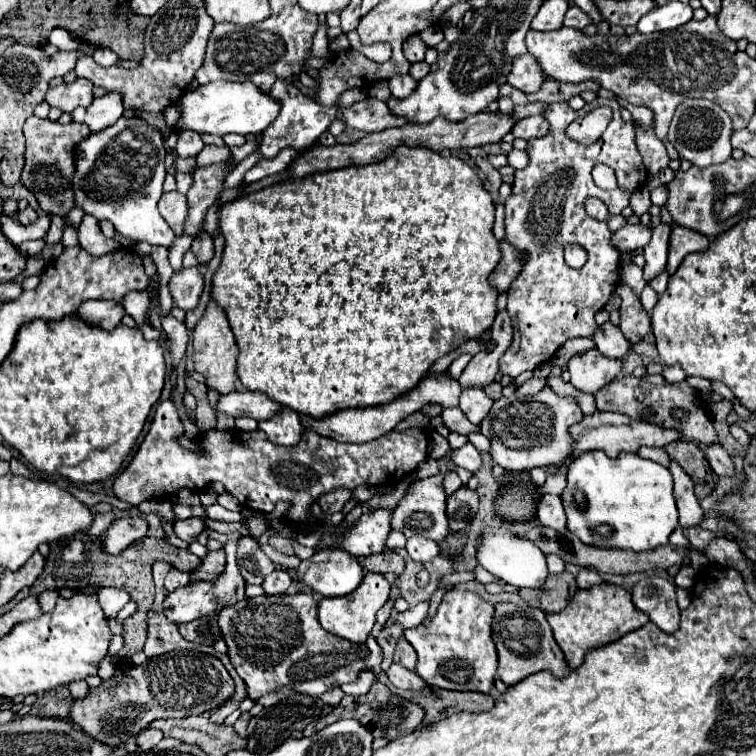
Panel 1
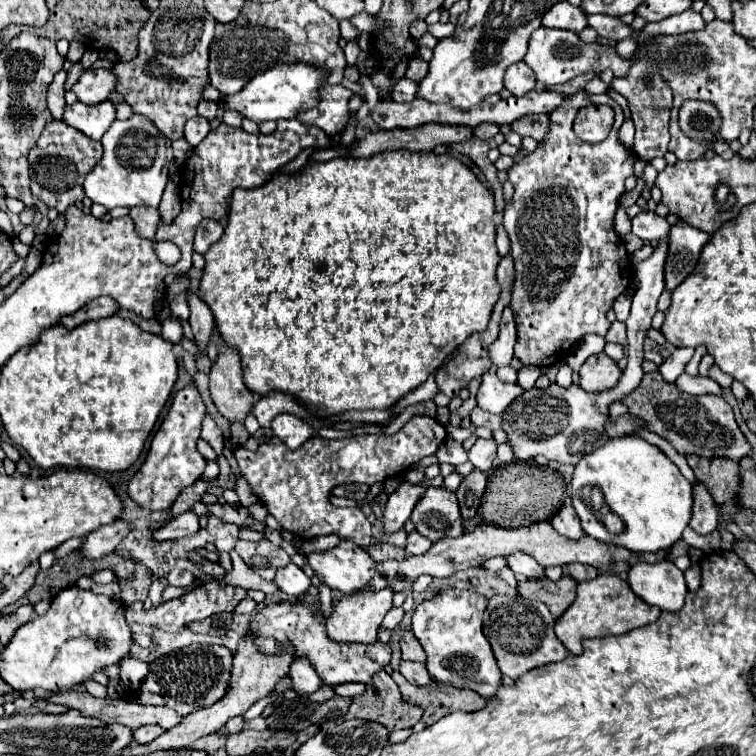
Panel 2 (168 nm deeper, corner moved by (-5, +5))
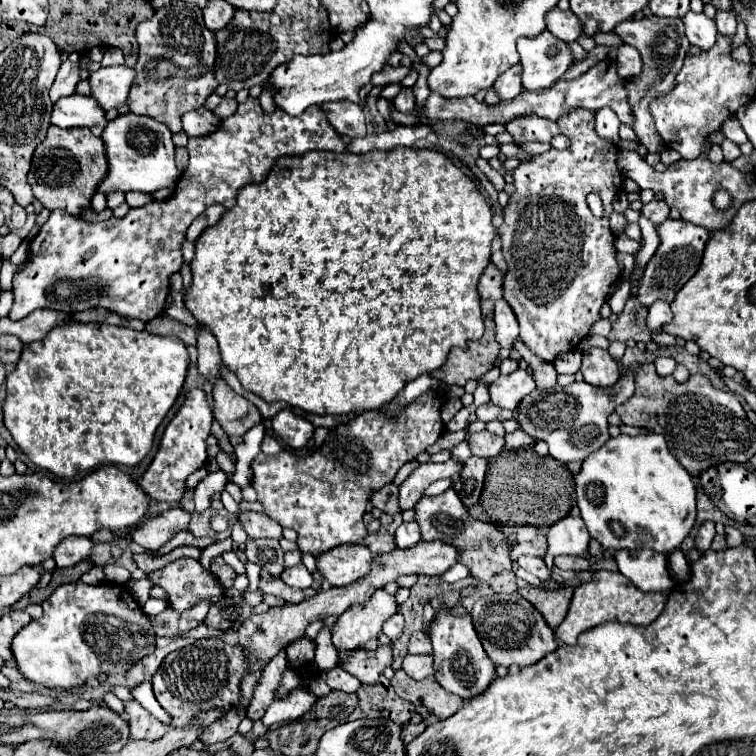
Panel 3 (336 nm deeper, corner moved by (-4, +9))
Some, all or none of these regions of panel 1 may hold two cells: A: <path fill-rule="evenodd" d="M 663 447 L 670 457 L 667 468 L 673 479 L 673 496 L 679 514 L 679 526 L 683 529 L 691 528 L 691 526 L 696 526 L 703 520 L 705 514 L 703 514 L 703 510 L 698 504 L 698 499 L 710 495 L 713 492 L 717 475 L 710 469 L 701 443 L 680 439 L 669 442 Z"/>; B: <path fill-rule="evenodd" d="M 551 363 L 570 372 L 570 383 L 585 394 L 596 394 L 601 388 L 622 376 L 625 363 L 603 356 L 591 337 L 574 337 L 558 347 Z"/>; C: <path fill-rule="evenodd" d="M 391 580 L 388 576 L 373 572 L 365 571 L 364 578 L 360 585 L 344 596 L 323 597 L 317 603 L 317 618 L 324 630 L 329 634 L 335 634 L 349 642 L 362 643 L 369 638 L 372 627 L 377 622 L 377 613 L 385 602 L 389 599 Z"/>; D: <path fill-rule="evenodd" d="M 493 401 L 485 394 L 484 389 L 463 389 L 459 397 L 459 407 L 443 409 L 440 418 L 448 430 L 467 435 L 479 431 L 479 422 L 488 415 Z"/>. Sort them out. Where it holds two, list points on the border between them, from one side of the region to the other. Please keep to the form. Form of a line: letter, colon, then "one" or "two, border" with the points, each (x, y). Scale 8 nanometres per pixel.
A: two, border (670, 459), (673, 459), (691, 479), (693, 492), (697, 499)
B: two, border (594, 347), (589, 347), (576, 353), (567, 362), (567, 368)
C: one
D: two, border (459, 406), (461, 412), (473, 424), (478, 425)

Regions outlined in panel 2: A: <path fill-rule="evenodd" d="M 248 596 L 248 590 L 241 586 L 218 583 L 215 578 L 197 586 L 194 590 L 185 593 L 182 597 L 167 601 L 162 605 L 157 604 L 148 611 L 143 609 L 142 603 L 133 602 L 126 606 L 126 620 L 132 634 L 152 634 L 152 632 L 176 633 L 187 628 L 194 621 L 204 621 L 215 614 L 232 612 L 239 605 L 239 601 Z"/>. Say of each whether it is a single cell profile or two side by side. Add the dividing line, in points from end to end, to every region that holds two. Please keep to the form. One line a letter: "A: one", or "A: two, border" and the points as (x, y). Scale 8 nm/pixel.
A: one

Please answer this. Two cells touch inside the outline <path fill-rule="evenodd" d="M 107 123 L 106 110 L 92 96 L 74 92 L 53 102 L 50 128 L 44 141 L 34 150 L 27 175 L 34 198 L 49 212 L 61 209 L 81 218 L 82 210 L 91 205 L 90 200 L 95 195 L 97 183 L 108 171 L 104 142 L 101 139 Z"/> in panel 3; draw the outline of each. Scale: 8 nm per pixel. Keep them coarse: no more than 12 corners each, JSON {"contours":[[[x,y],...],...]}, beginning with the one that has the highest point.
{"contours":[[[74,92],[53,102],[51,124],[101,137],[106,110]],[[51,124],[27,180],[81,218],[106,176],[101,137]]]}

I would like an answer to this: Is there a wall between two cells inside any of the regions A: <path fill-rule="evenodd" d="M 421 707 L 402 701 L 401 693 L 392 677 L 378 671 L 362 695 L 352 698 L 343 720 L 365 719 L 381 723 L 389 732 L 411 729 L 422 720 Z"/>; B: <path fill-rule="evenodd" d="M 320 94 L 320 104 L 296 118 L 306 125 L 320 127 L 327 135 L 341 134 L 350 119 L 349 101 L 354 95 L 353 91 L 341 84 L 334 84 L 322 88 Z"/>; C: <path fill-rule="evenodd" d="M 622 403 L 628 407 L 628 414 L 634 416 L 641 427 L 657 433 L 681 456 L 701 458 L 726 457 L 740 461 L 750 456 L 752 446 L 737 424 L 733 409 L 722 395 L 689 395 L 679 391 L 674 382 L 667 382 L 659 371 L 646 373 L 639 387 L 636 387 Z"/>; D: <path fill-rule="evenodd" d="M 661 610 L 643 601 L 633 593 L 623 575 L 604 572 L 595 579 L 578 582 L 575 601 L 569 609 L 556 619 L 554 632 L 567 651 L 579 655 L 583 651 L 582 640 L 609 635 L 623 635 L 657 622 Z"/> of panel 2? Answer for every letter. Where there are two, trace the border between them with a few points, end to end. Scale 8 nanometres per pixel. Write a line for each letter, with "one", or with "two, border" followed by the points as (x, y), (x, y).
A: one
B: one
C: one
D: one

